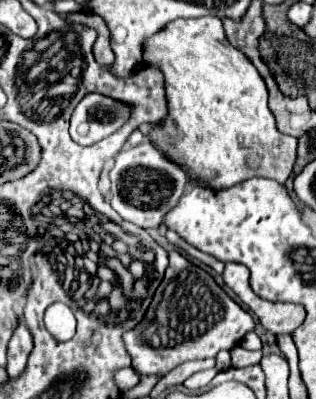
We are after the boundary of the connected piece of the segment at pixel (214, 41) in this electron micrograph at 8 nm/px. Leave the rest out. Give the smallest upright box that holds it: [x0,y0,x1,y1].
[142,16,298,188]

